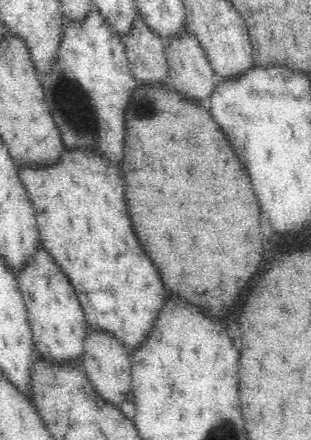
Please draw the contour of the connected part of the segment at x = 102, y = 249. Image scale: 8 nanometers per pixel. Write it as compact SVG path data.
M64 150L62 156L60 156L60 160L58 160L58 164L54 164L54 166L42 166L42 168L35 168L35 166L34 168L31 168L31 166L30 168L22 168L19 170L19 179L35 210L36 227L39 232L41 247L52 257L54 264L64 273L64 276L66 276L67 280L74 287L88 330L97 330L97 332L101 332L102 334L111 334L127 348L129 355L132 352L136 352L138 346L141 346L142 342L146 342L148 334L152 332L151 328L154 326L156 318L158 318L158 312L164 306L166 292L164 292L164 286L160 282L160 276L158 276L154 264L144 256L144 252L140 250L140 246L136 242L136 235L131 227L126 199L124 198L126 186L124 186L125 182L120 174L120 170L114 168L114 166L110 166L109 160L102 158L99 154L95 154L95 152L89 152L89 150Z

